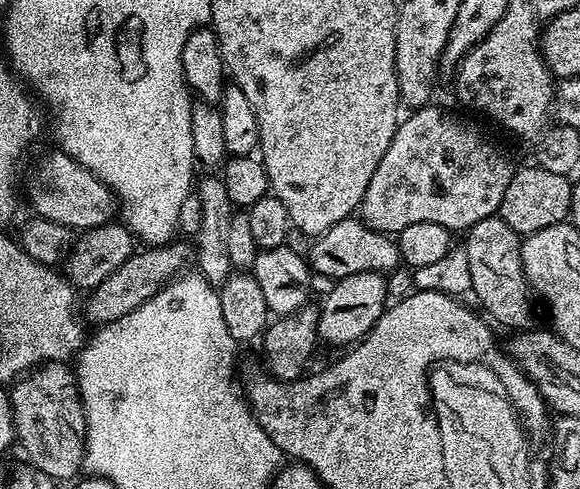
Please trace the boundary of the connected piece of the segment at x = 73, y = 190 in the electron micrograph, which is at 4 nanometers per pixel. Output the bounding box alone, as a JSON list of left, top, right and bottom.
[28,150,114,230]

